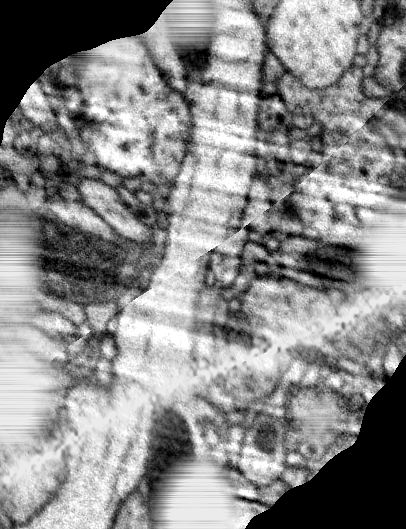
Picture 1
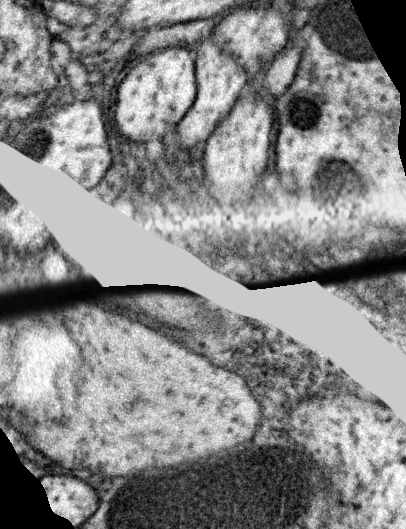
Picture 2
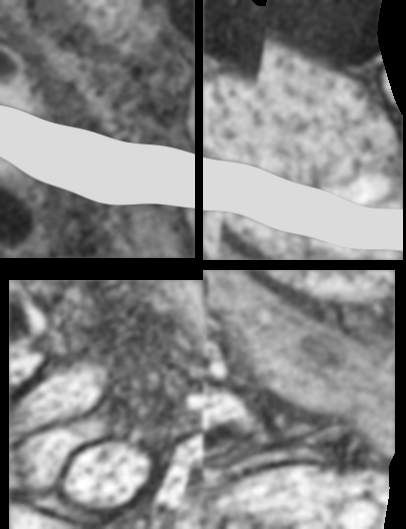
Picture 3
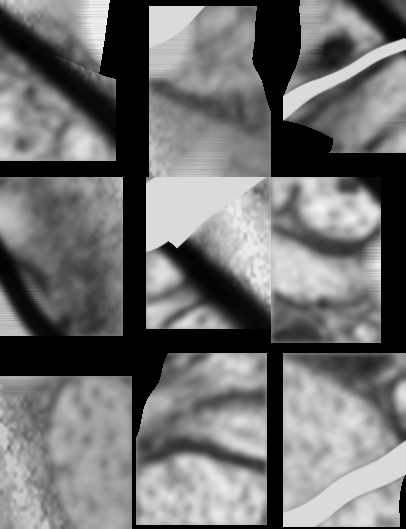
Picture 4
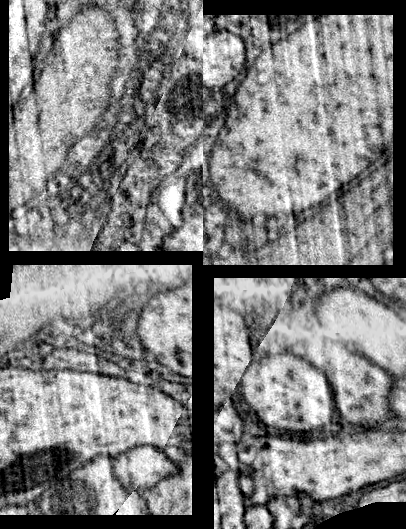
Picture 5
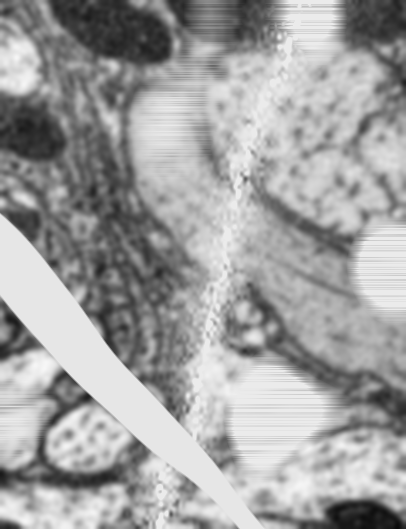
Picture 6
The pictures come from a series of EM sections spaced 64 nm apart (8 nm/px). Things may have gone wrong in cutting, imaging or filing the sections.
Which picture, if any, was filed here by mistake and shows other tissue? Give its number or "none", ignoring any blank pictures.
1

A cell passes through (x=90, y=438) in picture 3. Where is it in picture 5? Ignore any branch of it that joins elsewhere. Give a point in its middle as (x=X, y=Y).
(x=358, y=390)

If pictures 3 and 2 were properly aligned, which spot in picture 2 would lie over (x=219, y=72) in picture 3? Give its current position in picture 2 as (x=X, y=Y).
(x=252, y=438)

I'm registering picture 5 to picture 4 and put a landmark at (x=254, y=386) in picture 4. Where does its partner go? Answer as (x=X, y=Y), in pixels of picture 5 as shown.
(x=393, y=410)

